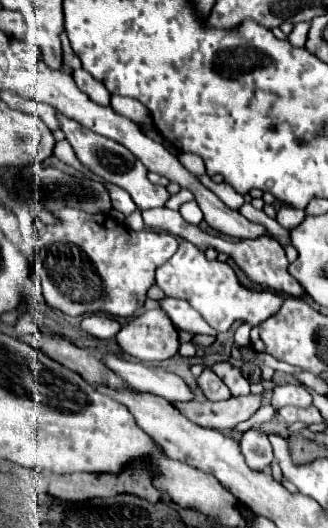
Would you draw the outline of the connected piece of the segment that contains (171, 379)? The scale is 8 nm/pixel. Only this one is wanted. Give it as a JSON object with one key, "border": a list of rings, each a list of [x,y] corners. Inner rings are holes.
{"border":[[[104,353],[104,363],[110,367],[124,383],[132,389],[156,393],[170,401],[190,401],[194,395],[190,393],[188,385],[174,373],[168,373],[160,367],[150,367],[136,361],[126,361],[114,353]]]}

